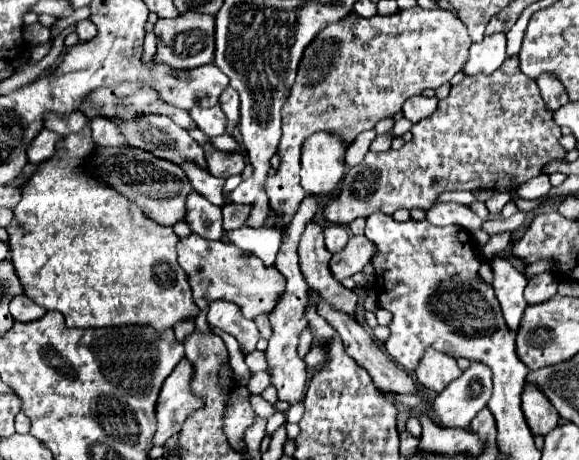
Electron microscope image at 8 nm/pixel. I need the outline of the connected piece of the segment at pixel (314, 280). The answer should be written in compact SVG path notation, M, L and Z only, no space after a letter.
M317 223L307 225L303 237L299 241L299 259L301 273L311 289L315 289L335 311L347 313L355 317L357 309L357 293L345 289L329 269L331 253L323 243L323 229Z

